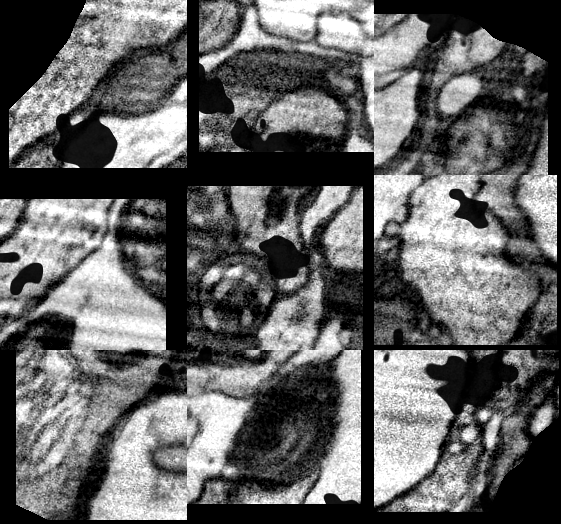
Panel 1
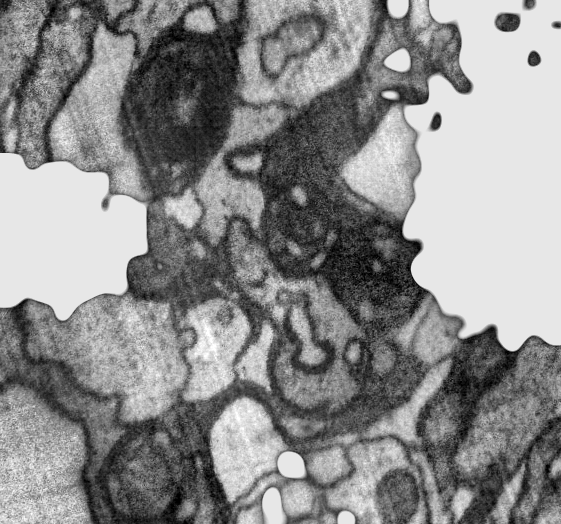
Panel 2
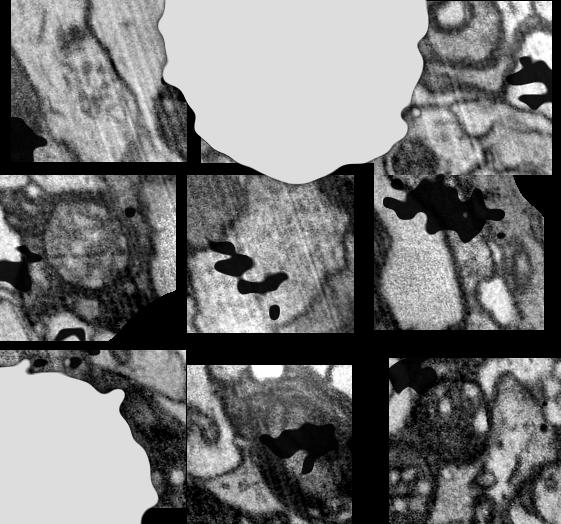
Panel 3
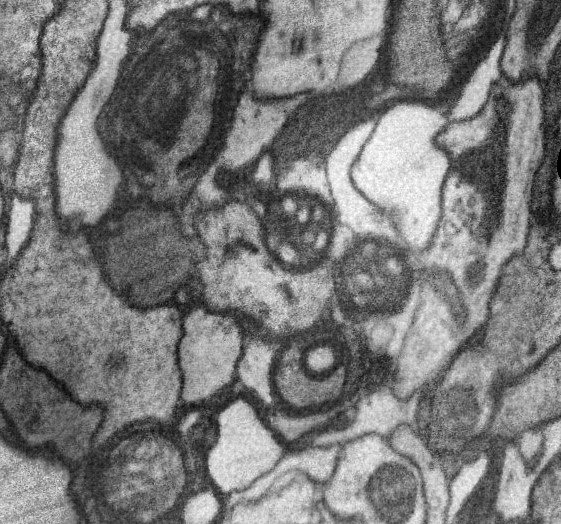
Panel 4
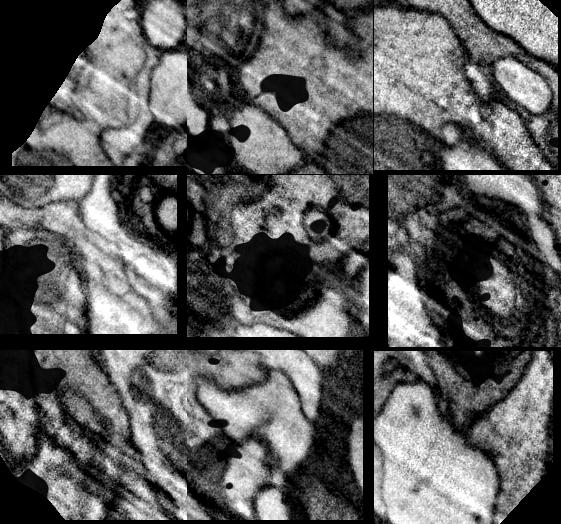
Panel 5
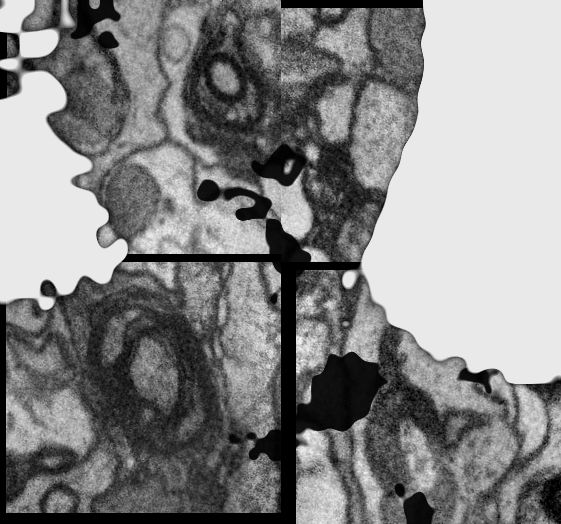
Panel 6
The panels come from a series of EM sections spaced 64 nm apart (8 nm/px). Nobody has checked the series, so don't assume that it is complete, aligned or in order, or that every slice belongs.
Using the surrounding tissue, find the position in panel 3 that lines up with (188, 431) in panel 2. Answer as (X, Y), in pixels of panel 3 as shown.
(31, 214)

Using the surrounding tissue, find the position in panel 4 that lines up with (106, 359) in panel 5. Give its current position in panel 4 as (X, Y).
(473, 321)

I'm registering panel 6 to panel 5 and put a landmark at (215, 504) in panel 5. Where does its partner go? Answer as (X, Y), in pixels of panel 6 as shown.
(387, 362)

